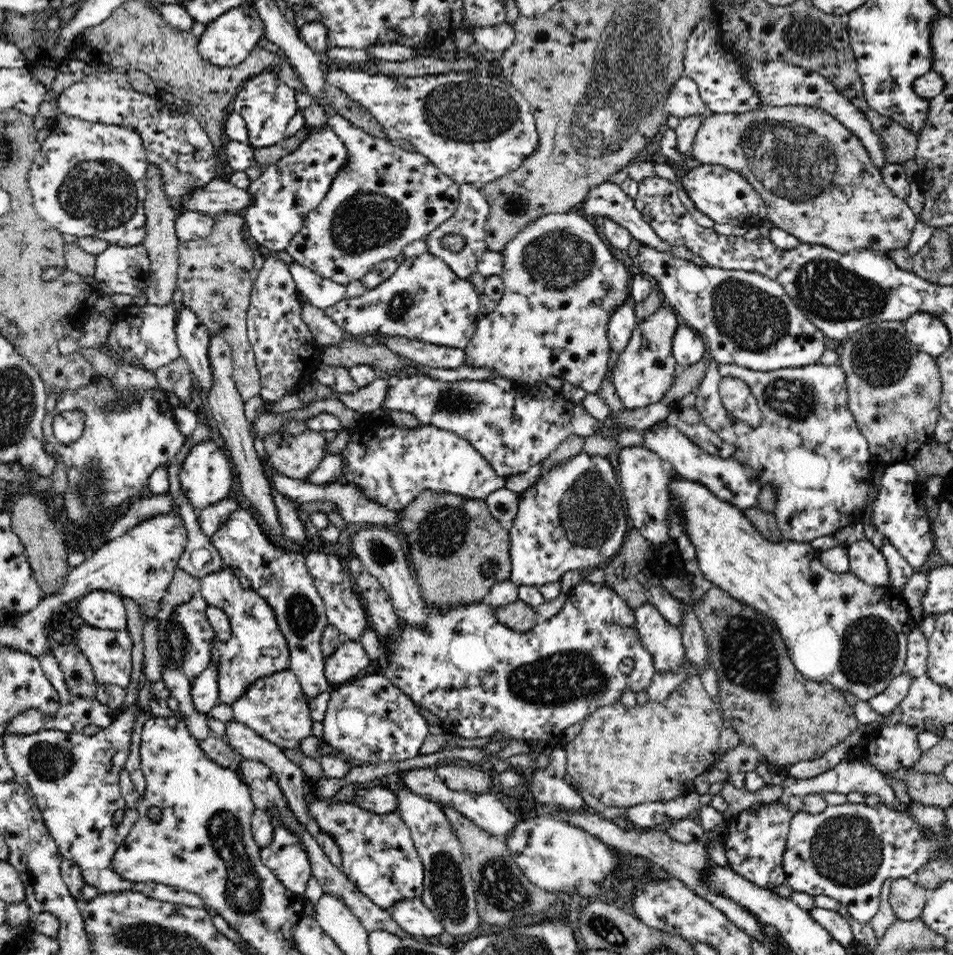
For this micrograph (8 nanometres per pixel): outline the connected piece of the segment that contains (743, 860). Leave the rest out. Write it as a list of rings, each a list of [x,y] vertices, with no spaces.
[[[780,798],[772,803],[763,803],[757,809],[745,809],[736,816],[729,816],[726,820],[725,853],[729,866],[746,880],[752,881],[759,887],[774,891],[776,886],[786,883],[785,872],[783,869],[783,854],[786,850],[787,834],[790,828],[790,820],[794,813],[788,809],[789,800]]]

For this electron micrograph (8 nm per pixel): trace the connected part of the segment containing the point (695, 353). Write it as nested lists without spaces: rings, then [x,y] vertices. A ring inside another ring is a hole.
[[[680,325],[676,329],[672,350],[679,369],[690,366],[700,359],[708,359],[704,339],[695,329],[687,325]]]

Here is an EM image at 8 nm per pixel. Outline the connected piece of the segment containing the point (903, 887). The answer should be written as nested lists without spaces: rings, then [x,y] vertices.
[[[914,878],[893,879],[889,903],[900,920],[914,920],[922,914],[929,891],[916,884]]]

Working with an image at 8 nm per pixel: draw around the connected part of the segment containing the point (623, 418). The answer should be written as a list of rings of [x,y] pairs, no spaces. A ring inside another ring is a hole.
[[[607,370],[599,393],[610,407],[614,426],[620,430],[638,430],[640,432],[652,424],[666,420],[673,407],[665,402],[660,402],[637,409],[626,408],[616,394],[612,380],[613,373]]]

